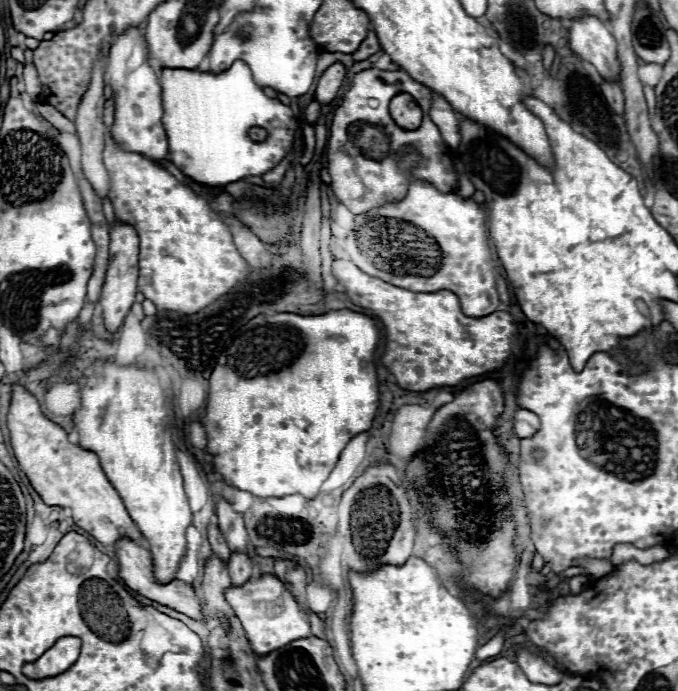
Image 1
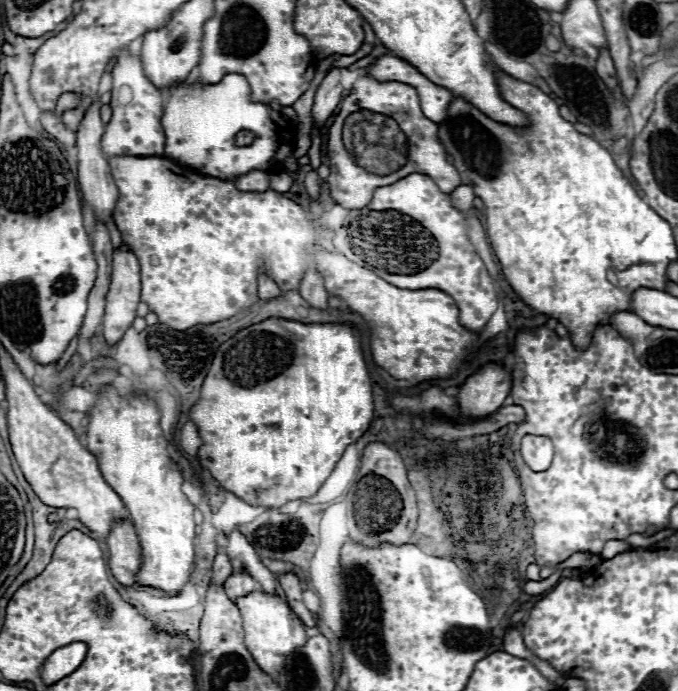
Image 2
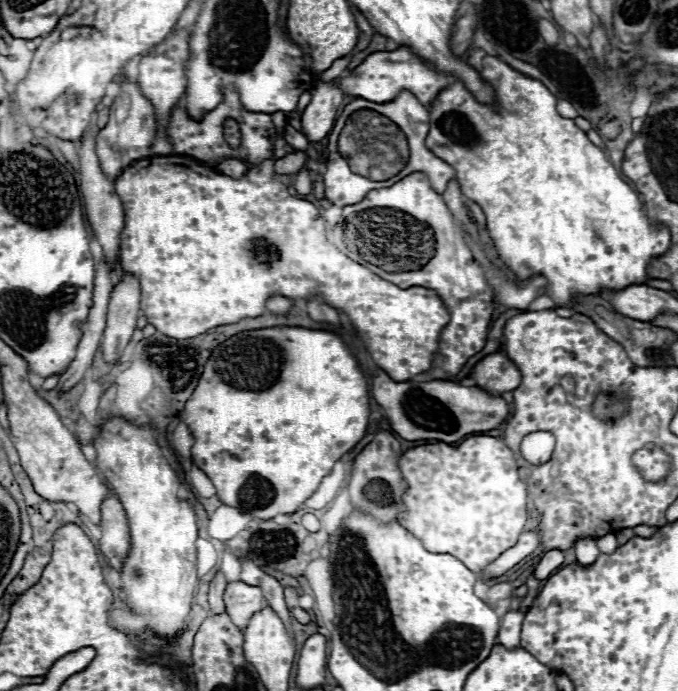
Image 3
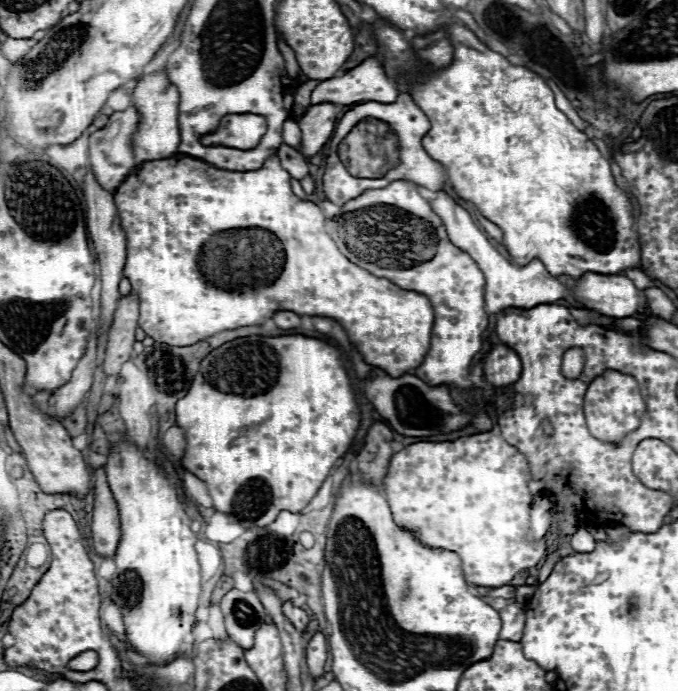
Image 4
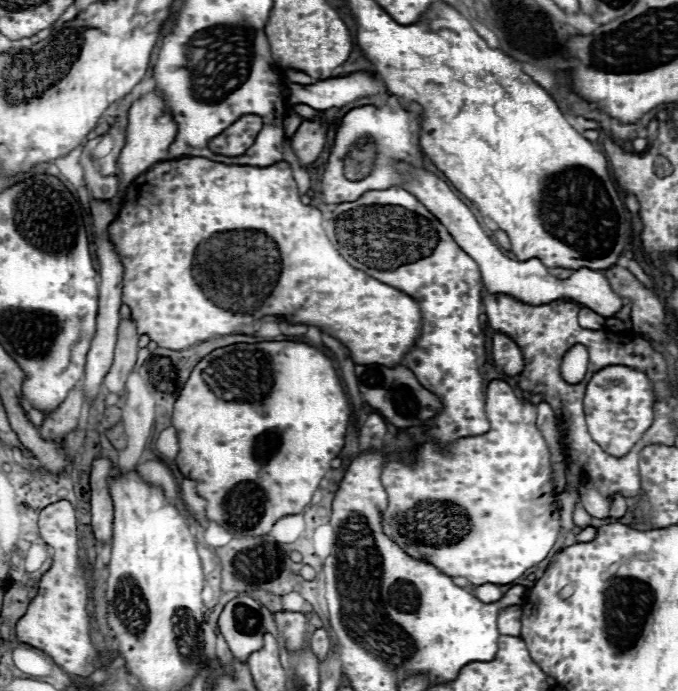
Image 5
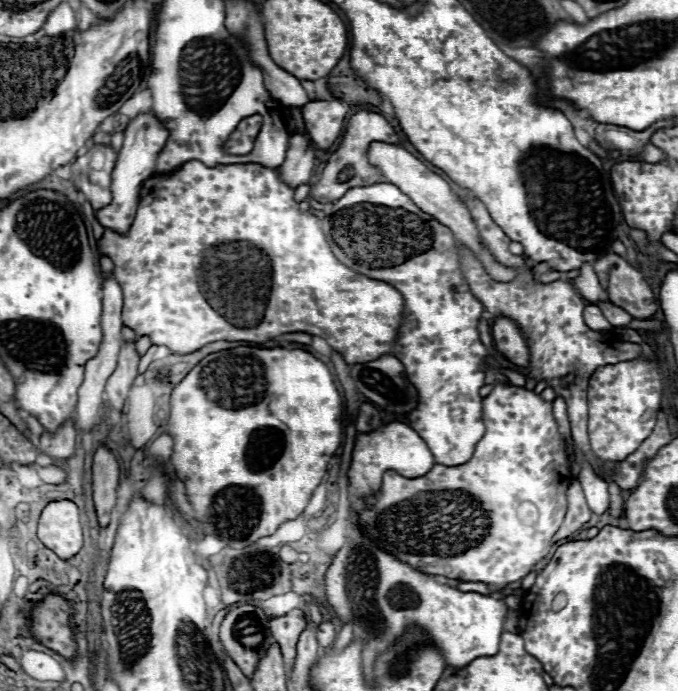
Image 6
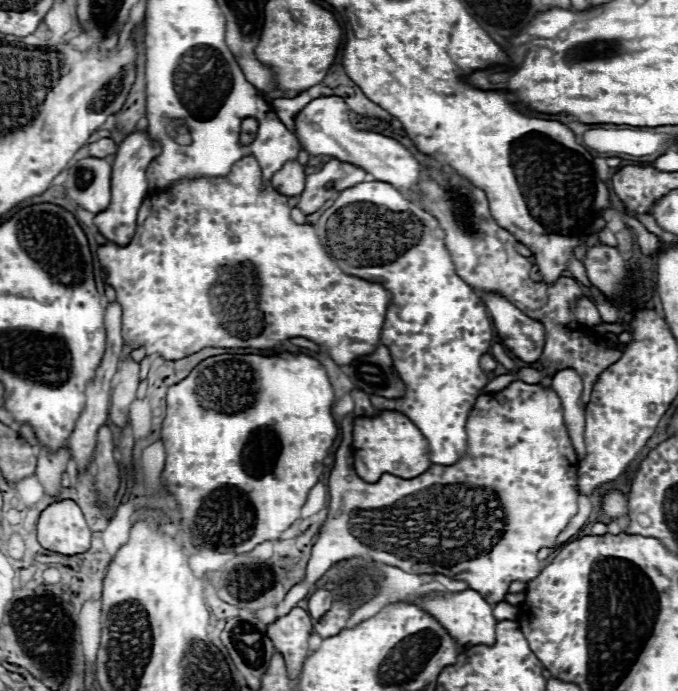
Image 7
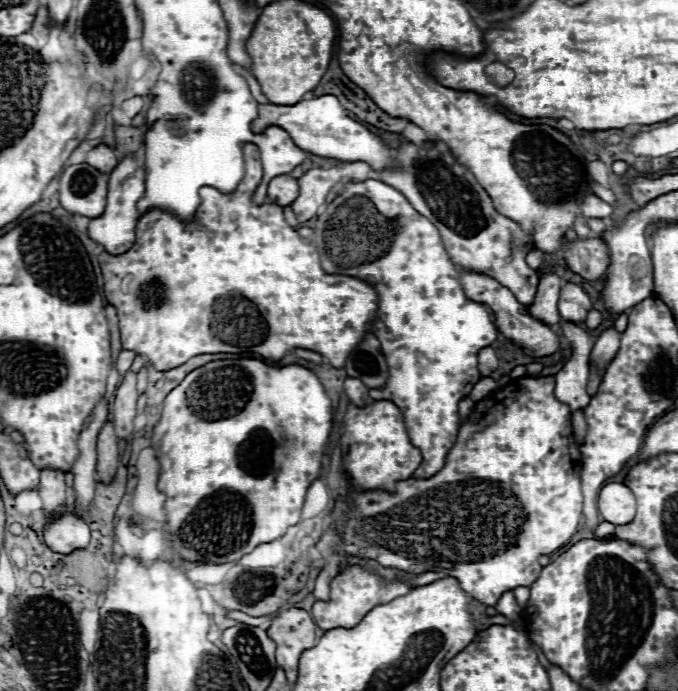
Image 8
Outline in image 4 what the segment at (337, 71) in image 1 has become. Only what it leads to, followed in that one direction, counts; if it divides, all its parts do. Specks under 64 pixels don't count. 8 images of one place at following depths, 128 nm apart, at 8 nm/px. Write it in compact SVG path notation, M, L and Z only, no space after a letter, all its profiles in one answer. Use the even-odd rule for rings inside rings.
M316 104L310 106L308 112L300 118L300 130L302 130L302 146L300 152L306 158L316 156L322 146L328 142L328 138L334 132L336 126L336 106L334 104Z

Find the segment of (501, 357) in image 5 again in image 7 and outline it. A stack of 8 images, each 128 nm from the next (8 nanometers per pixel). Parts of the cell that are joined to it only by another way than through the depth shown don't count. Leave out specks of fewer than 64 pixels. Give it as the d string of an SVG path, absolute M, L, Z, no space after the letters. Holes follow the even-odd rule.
M482 292L482 302L486 304L494 328L502 342L524 362L536 362L542 354L542 348L546 344L546 332L544 326L514 308L512 302L508 302L502 294L494 292Z

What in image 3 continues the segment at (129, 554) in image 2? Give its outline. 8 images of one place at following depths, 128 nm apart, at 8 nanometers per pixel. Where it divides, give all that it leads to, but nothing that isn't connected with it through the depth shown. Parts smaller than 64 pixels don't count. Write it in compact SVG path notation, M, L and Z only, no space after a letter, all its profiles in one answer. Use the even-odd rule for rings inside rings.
M108 486L108 496L106 500L102 500L100 508L100 528L102 528L100 550L108 558L110 566L120 570L130 548L130 530L122 504L118 496L110 490L110 486Z

